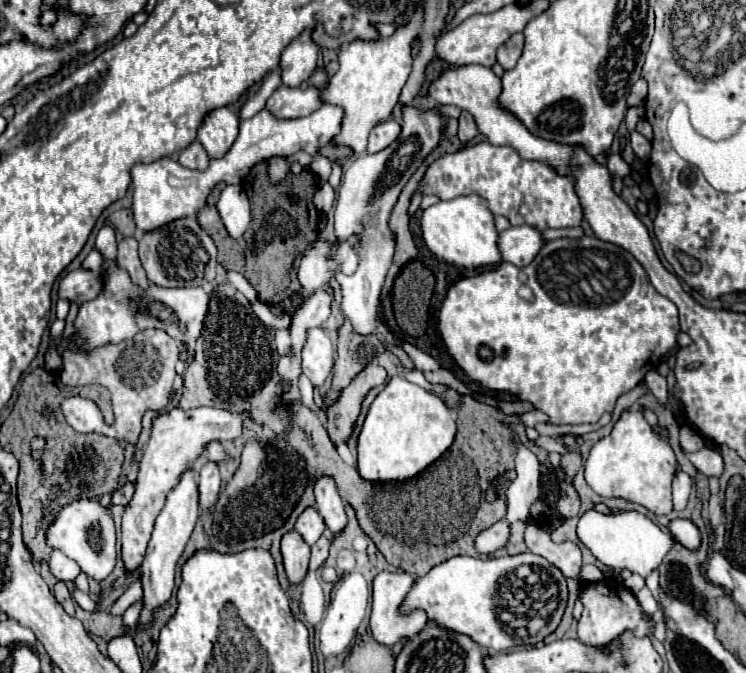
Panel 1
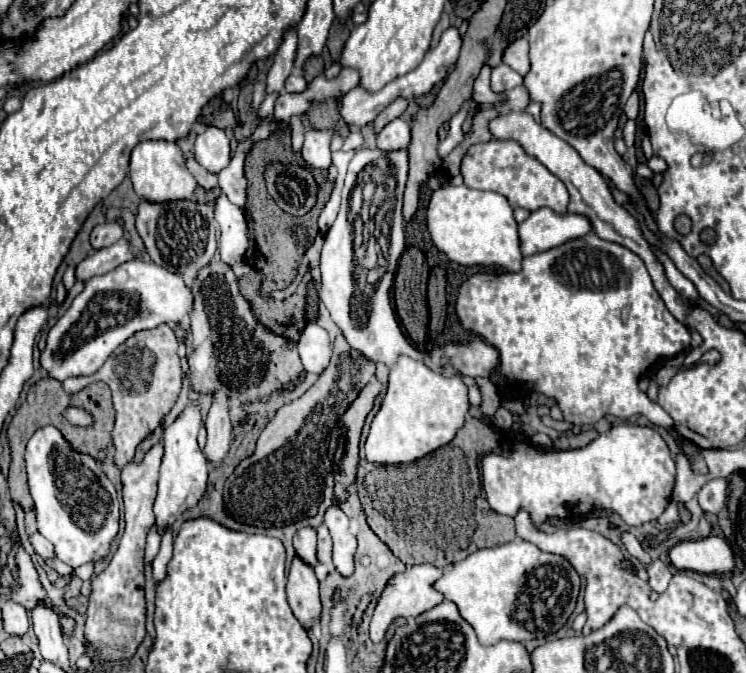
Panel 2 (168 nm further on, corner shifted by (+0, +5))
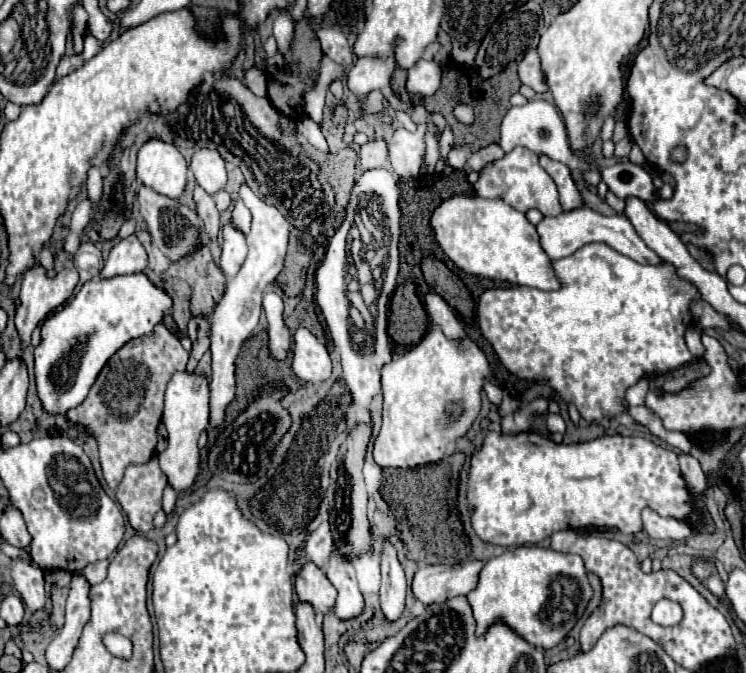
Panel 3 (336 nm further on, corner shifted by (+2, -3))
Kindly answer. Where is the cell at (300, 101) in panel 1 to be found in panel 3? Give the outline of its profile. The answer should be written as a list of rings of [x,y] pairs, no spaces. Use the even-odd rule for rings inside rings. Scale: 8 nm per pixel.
[[[362,56],[350,68],[346,84],[352,94],[362,98],[372,90],[382,90],[390,86],[390,78],[396,70],[394,56]]]

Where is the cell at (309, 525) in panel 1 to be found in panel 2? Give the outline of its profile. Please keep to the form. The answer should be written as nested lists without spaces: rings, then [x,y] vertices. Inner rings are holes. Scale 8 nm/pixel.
[[[314,526],[300,528],[294,534],[294,548],[304,562],[308,562],[310,566],[316,566],[316,528]]]

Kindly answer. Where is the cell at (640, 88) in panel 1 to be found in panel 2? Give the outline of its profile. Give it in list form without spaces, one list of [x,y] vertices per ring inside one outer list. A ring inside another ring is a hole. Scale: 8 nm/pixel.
[[[634,90],[634,94],[628,98],[628,102],[626,102],[626,106],[624,106],[624,112],[626,112],[628,118],[634,118],[634,120],[636,120],[636,116],[638,116],[638,112],[640,112],[640,96],[638,96],[636,90]]]

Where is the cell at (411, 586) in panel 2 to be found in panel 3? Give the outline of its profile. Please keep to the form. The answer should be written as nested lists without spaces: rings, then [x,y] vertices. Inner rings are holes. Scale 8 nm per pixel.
[[[468,560],[460,564],[438,564],[420,568],[414,576],[414,596],[424,604],[446,602],[454,596],[468,594],[476,588],[480,568],[486,560]]]

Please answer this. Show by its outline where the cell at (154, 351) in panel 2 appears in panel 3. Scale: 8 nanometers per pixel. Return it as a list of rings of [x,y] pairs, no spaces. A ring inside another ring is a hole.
[[[158,324],[152,334],[124,344],[106,362],[86,400],[68,412],[68,420],[84,426],[98,442],[102,474],[112,490],[122,482],[126,466],[144,464],[154,456],[164,408],[164,388],[174,372],[186,368],[188,358],[190,352],[182,348],[180,340],[164,324]]]

